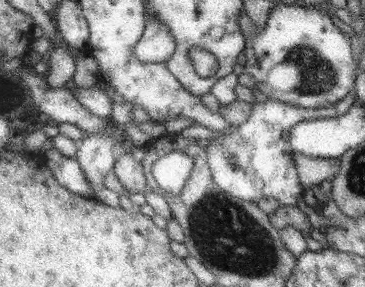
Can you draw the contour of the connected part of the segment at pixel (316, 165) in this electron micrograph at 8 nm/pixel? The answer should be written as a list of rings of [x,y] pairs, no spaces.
[[[293,153],[292,159],[296,165],[298,182],[303,188],[312,187],[324,181],[331,182],[339,171],[338,158],[322,159],[302,155],[302,153]]]

